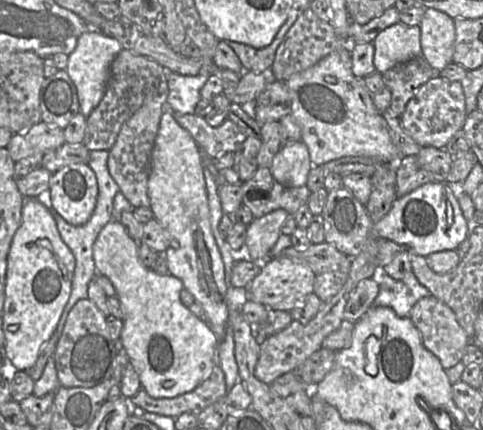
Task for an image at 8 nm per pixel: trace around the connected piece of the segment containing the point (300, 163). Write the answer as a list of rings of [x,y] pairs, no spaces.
[[[300,140],[281,147],[273,158],[270,172],[282,186],[296,188],[307,184],[312,166],[308,148]]]

